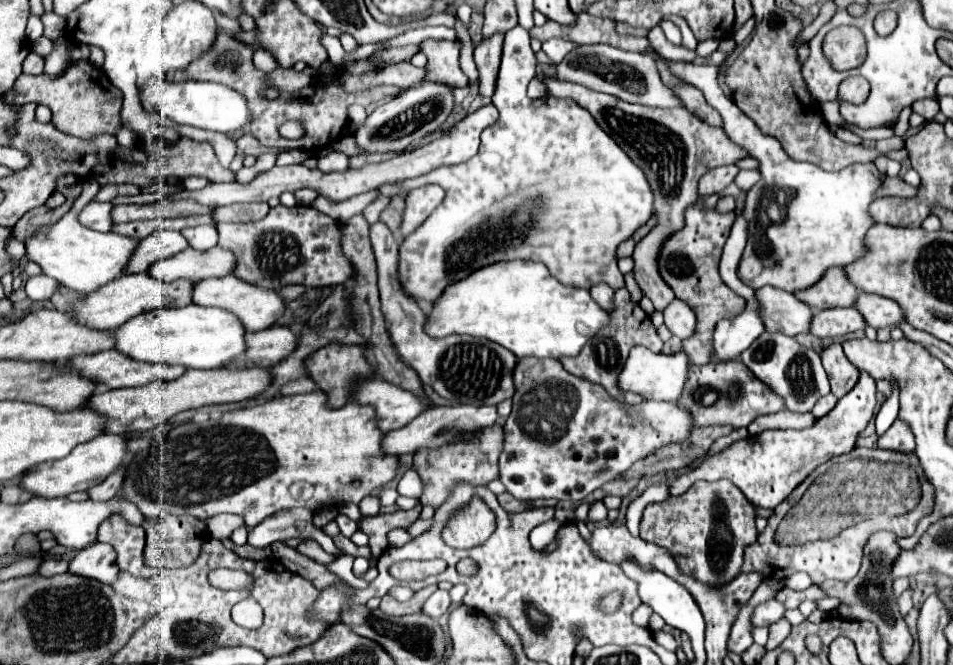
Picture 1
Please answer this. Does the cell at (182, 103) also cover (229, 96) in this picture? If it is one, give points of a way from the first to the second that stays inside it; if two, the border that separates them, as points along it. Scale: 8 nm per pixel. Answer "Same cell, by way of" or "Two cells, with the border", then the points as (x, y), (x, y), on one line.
Same cell, by way of (205, 95)

